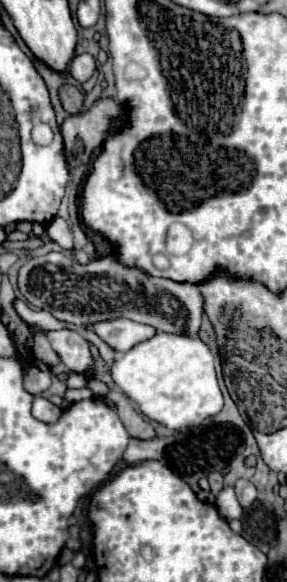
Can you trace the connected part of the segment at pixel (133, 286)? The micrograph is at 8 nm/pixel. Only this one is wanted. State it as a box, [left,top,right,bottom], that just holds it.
[18,253,204,335]

